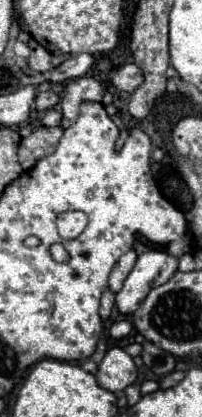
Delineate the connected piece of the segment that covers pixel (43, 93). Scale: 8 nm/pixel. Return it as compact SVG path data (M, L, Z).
M42 88L42 90L36 94L34 106L36 106L36 110L50 110L50 108L54 108L58 102L60 102L60 96L58 96L52 88Z

